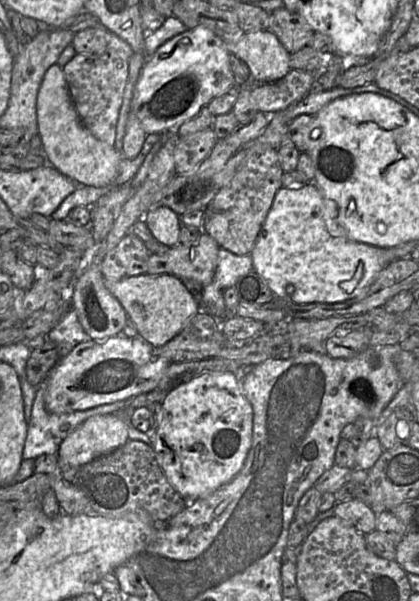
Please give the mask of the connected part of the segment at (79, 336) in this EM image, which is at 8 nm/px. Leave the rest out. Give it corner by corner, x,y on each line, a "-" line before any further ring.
69,308
61,321
46,335
58,348
59,360
76,345
91,340
83,330
76,312

